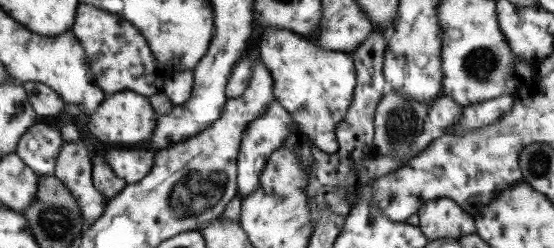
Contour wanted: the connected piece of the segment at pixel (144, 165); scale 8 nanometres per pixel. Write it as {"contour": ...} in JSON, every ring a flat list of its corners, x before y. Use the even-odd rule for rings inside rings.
{"contour":[[106,150,103,154,106,165,125,184,140,181,152,168,153,152,138,150]]}

